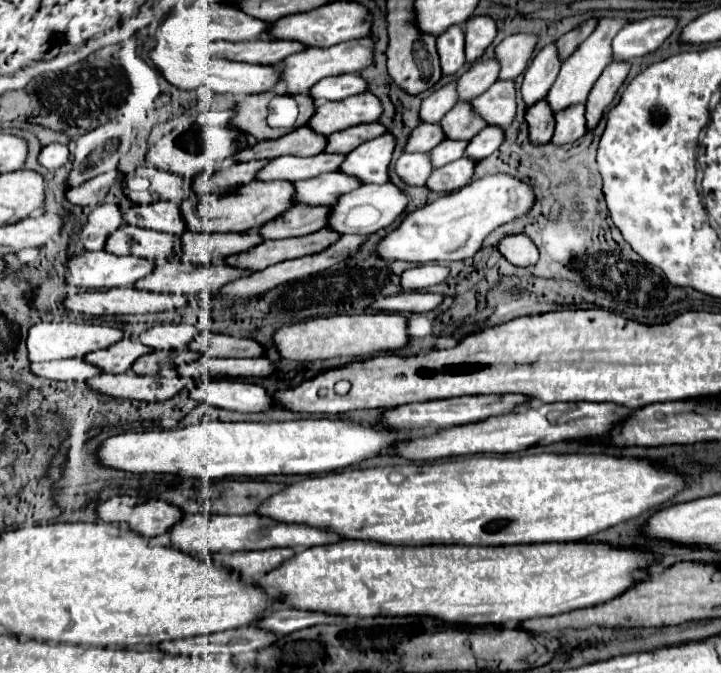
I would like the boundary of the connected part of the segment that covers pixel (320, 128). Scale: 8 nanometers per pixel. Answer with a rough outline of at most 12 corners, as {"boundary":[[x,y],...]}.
{"boundary":[[360,93],[318,105],[308,125],[332,135],[380,121],[376,95]]}

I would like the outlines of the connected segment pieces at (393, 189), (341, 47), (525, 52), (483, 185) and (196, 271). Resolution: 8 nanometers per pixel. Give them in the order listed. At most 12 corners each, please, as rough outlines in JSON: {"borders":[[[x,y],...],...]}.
{"borders":[[[394,183],[362,185],[338,199],[328,227],[376,233],[406,213]],[[370,37],[306,49],[282,63],[290,95],[374,63]],[[536,33],[508,35],[496,47],[500,79],[522,75]],[[486,175],[412,211],[382,259],[462,261],[530,213],[530,183]],[[164,263],[136,289],[202,293],[254,271],[218,265]]]}

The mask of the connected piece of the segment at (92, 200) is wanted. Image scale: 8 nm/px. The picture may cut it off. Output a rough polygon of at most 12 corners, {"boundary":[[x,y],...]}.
{"boundary":[[118,171],[102,173],[72,187],[74,205],[98,205],[110,193]]}

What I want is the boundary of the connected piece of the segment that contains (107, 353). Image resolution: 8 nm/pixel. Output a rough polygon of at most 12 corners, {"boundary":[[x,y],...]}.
{"boundary":[[124,339],[84,359],[104,373],[124,373],[154,349]]}

